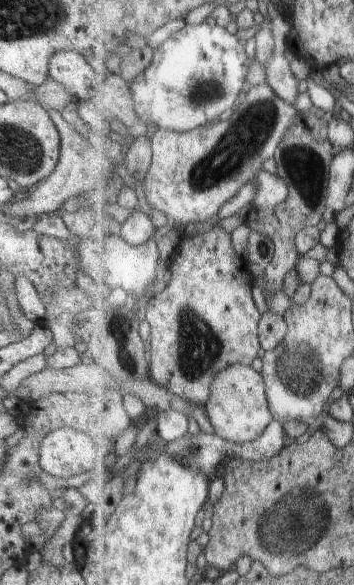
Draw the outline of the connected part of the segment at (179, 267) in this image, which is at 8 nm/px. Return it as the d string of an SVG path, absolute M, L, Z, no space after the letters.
M214 226L208 232L182 239L181 251L171 269L170 284L147 305L147 320L151 325L151 376L195 404L205 407L211 401L213 384L229 366L239 362L251 366L265 352L261 331L265 313L261 313L255 299L257 278L247 267L251 267L251 261L237 251L233 232Z

